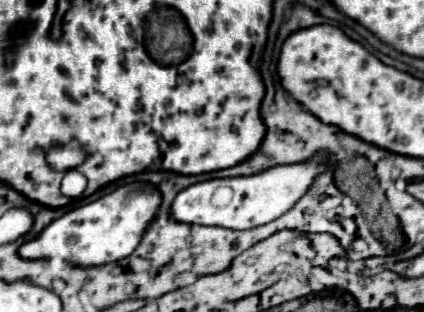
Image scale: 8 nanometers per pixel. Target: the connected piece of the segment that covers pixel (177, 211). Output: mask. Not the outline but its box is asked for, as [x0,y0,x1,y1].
[172,152,330,230]

